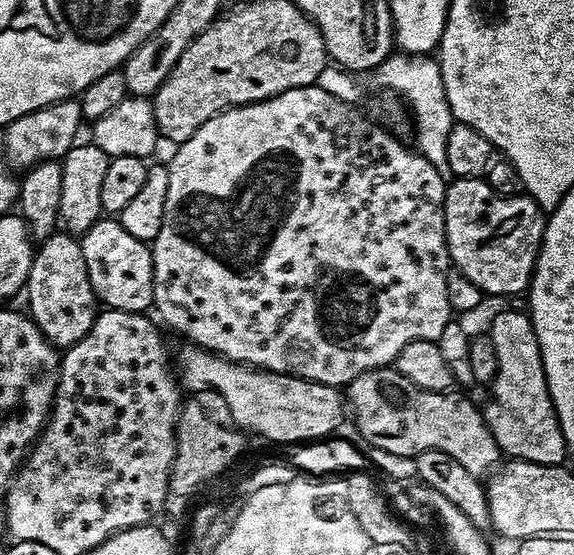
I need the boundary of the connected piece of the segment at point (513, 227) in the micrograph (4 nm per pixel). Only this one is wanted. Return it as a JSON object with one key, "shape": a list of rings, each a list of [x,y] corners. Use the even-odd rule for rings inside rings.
{"shape":[[[478,176],[460,177],[446,186],[443,195],[443,222],[447,236],[447,252],[454,268],[468,277],[484,294],[522,294],[531,284],[531,271],[535,268],[535,255],[543,239],[544,210],[532,197],[506,197]]]}

